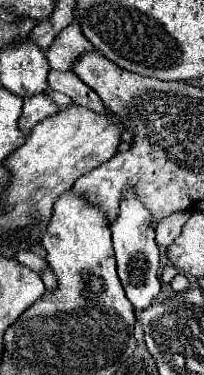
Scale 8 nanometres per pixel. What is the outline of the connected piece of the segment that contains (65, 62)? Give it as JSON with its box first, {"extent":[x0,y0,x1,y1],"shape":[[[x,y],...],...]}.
{"extent":[45,19,93,69],"shape":[[[77,19],[65,27],[53,41],[53,45],[45,51],[45,57],[49,61],[49,67],[51,69],[71,69],[73,67],[73,61],[85,53],[85,51],[91,51],[93,45],[85,39],[85,35],[81,33],[79,29],[79,23]]]}

